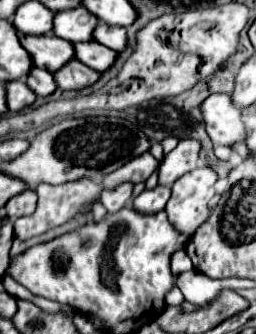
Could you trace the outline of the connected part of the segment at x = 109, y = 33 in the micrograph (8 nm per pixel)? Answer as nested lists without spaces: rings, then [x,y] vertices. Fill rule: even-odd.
[[[99,22],[93,38],[95,38],[95,42],[99,42],[115,52],[123,52],[127,46],[127,30],[119,28],[119,26],[109,26],[105,22]]]

